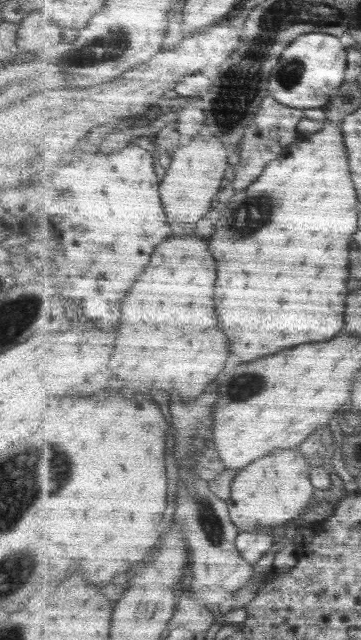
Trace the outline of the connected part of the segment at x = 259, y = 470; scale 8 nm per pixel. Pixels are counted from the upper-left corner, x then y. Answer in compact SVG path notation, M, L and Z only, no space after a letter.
M300 448L278 449L239 470L229 500L231 519L241 532L273 530L282 533L286 523L303 516L317 494L317 472Z

